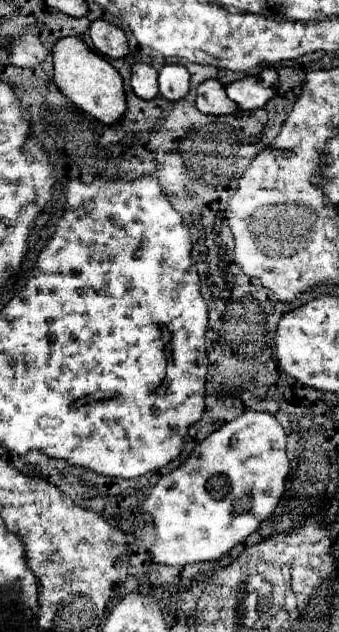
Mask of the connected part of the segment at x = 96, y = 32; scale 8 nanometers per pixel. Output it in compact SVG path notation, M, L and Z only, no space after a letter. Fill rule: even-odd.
M96 19L90 25L90 39L98 53L118 59L128 53L128 39L124 31L104 19Z

